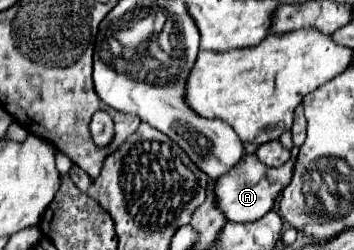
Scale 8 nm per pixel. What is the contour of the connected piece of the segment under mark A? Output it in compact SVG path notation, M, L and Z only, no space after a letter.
M244 155L244 163L240 163L236 171L228 171L228 175L222 175L214 187L218 207L222 209L226 219L236 221L236 223L248 223L248 221L256 221L264 217L274 207L274 201L284 191L284 187L288 187L292 179L294 163L296 159L290 157L288 163L274 169L274 167L266 167L264 163L260 163L256 155Z

